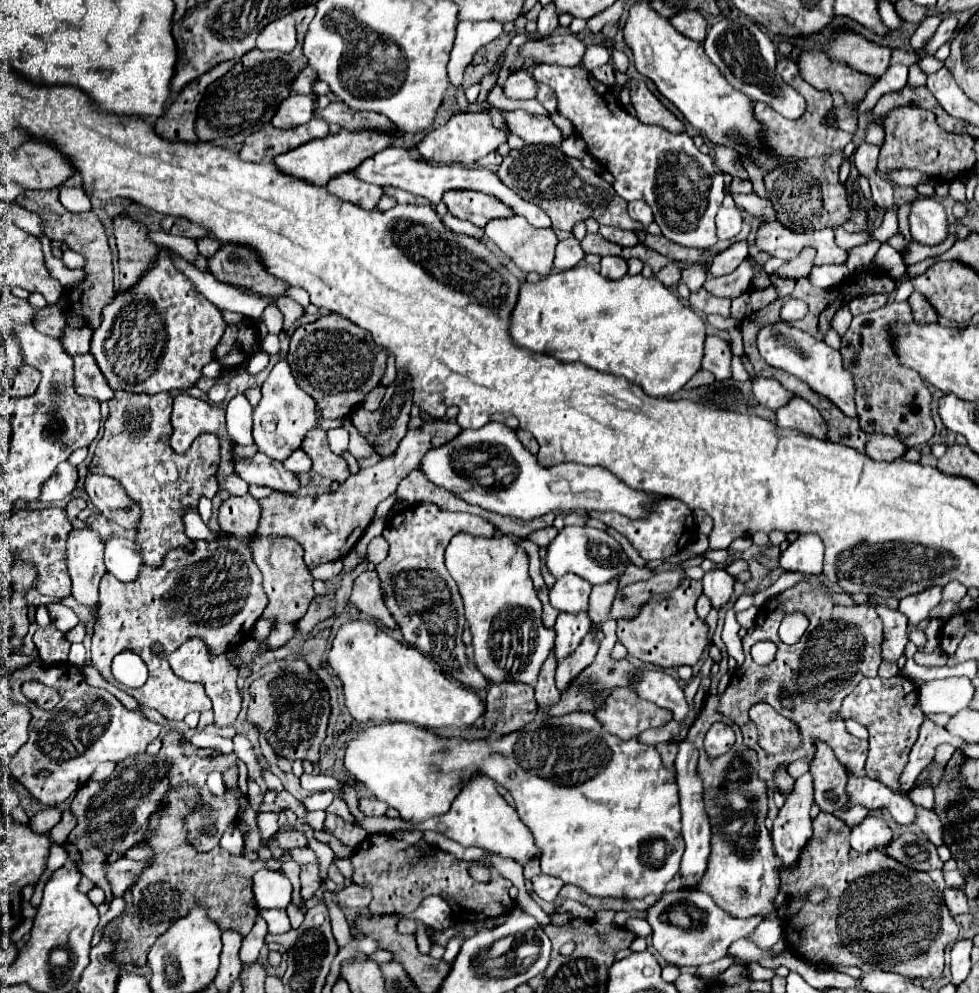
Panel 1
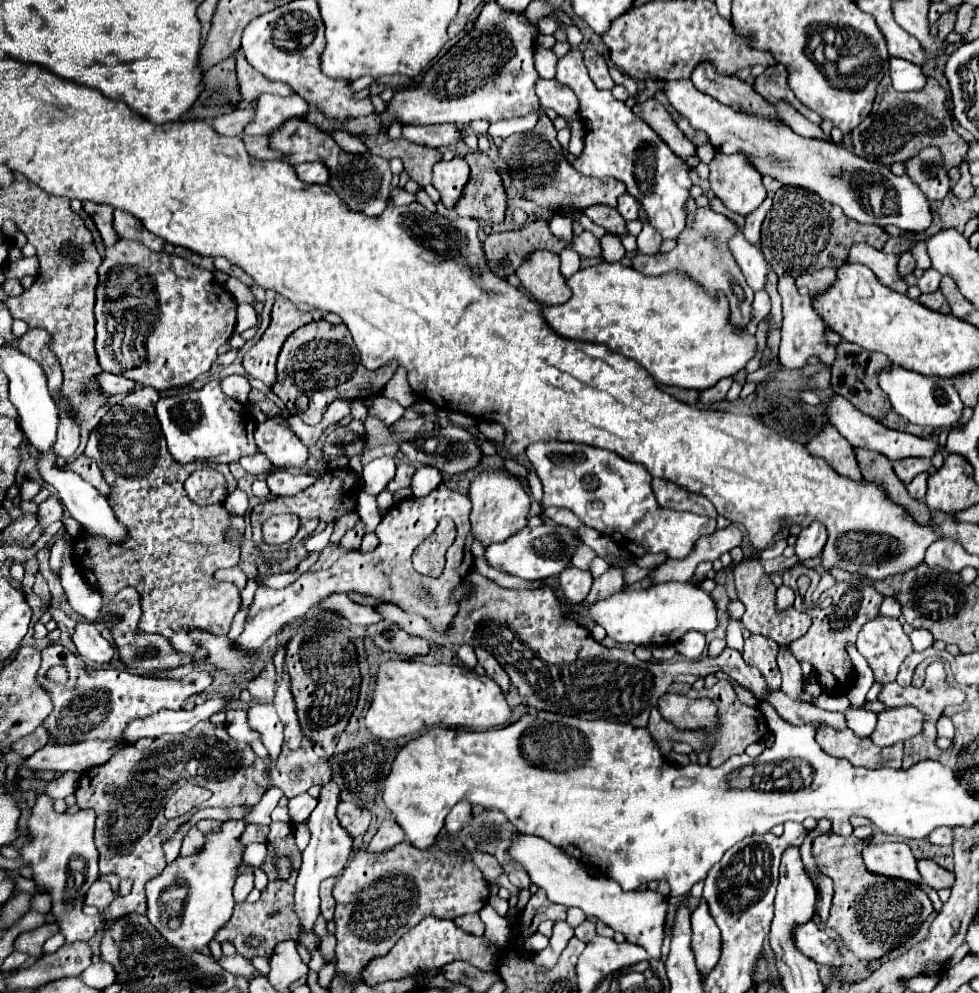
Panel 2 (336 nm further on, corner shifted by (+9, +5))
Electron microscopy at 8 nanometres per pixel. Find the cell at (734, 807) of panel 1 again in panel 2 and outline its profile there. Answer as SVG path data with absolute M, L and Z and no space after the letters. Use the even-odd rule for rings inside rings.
M813 920L793 928L793 942L801 954L809 956L817 964L841 966L837 944L833 942L833 938L829 938L827 932L817 928L817 924Z

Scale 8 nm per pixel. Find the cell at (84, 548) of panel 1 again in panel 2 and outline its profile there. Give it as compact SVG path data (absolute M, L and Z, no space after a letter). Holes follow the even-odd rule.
M79 620L71 638L77 646L77 652L91 662L109 664L109 660L113 658L113 646L105 638L101 638L101 632L95 628L93 622Z

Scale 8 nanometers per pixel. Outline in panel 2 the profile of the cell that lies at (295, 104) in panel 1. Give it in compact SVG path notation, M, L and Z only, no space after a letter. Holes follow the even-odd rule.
M255 108L235 110L231 114L223 114L221 118L217 118L217 122L213 122L213 128L223 136L243 136L245 128L253 122L253 118Z

